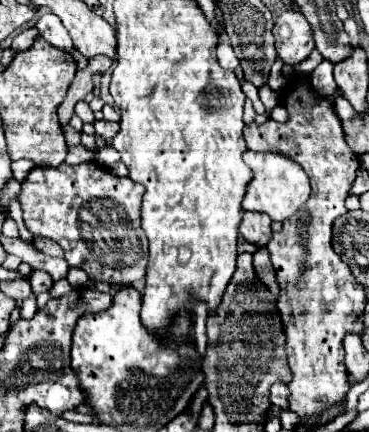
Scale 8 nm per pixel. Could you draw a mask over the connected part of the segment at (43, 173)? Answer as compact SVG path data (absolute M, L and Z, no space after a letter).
M63 162L57 168L35 166L23 182L19 202L31 236L57 242L69 266L83 268L91 280L131 286L145 276L149 254L139 220L143 192L141 184L113 176L95 162L79 166Z

